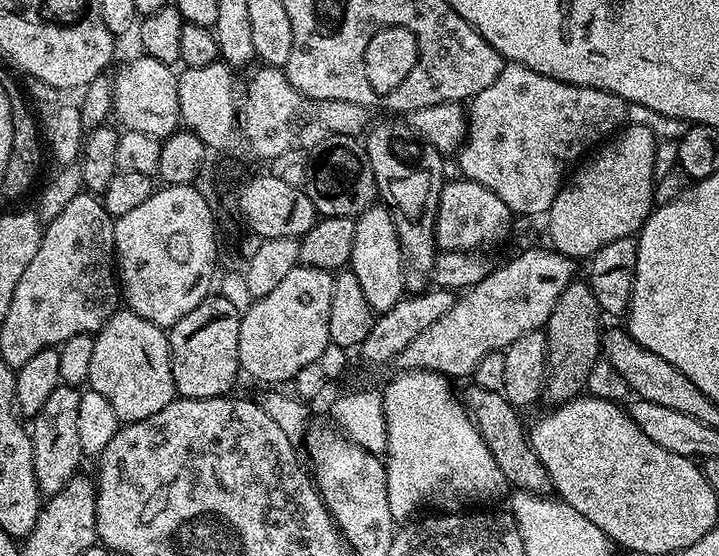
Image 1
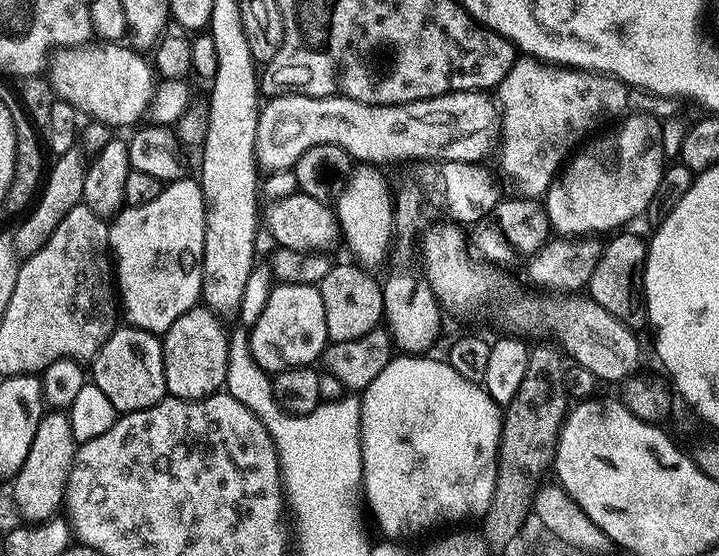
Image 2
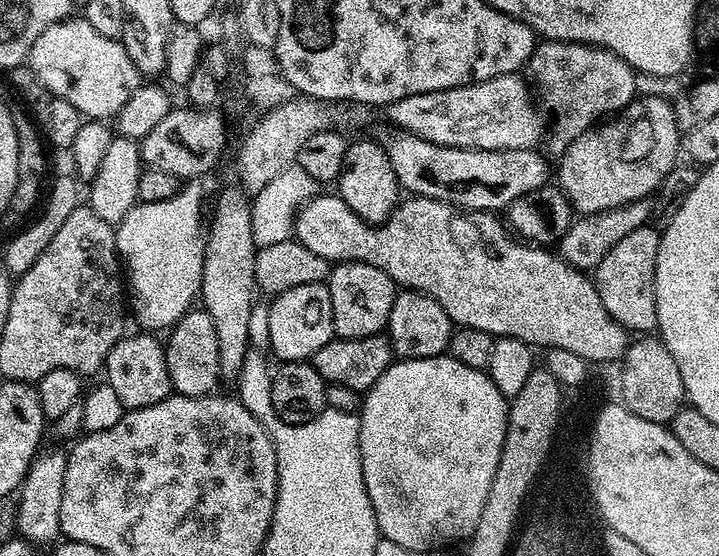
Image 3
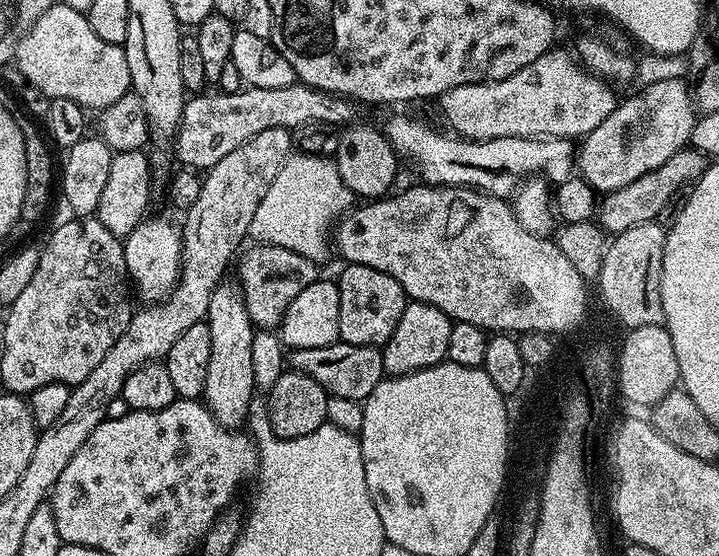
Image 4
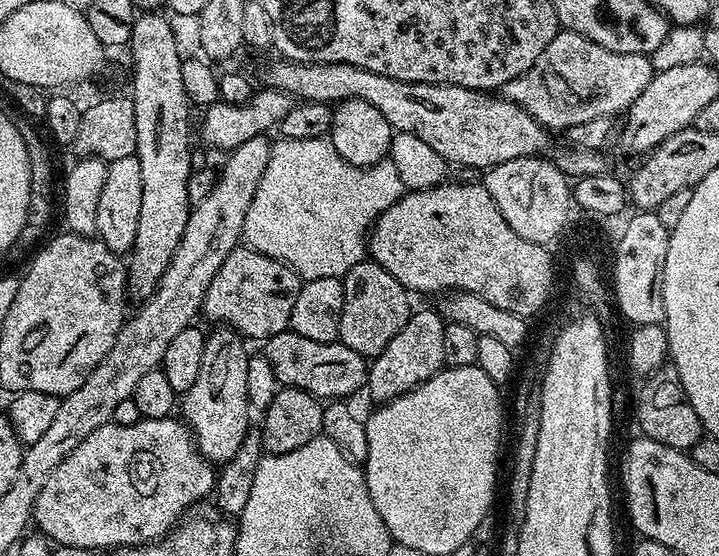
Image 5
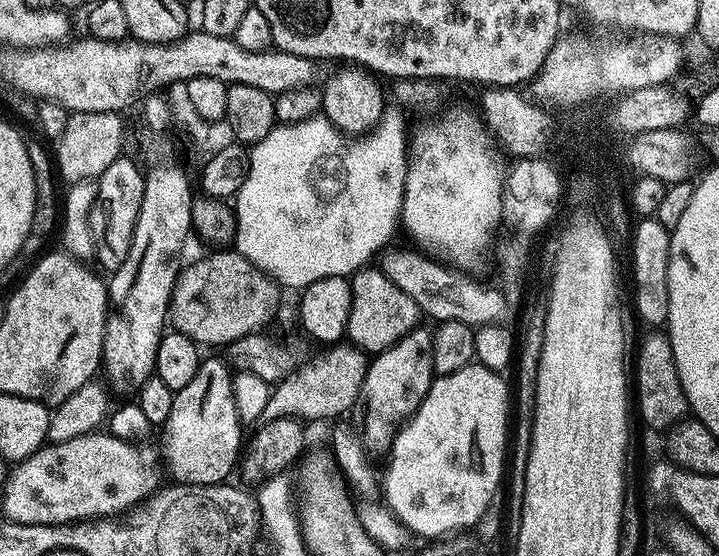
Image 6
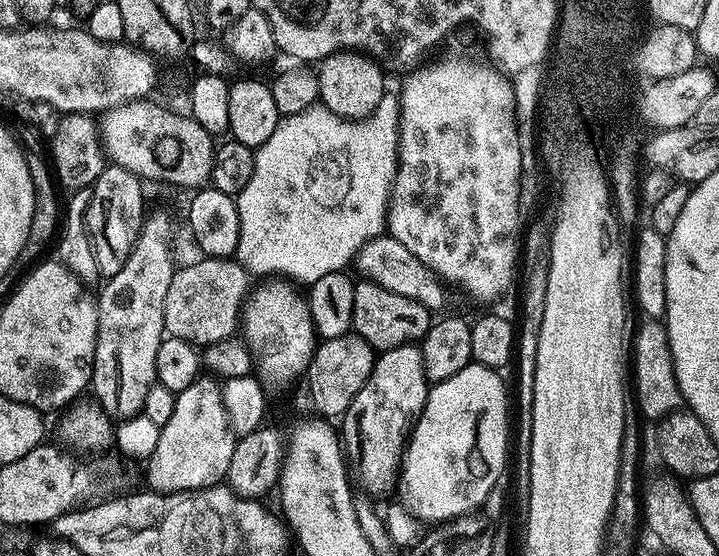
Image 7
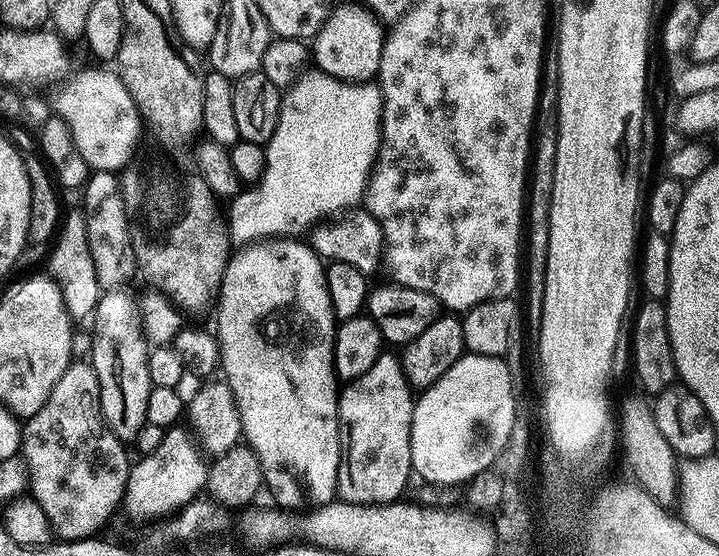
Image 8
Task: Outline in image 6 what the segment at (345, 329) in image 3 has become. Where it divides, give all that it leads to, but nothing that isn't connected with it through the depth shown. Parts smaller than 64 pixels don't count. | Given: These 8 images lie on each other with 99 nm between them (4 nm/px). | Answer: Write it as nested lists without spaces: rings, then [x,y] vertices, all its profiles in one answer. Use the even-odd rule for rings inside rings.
[[[365,266],[350,277],[352,297],[347,339],[365,354],[385,352],[406,334],[410,334],[421,323],[422,313],[410,294],[398,290],[394,282],[379,267]]]

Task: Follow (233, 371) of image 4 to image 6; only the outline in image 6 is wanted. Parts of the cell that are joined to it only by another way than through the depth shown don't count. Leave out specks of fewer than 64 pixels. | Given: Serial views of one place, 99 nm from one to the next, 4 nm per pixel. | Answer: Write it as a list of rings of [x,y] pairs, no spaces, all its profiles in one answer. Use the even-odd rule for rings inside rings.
[[[212,356],[209,358],[201,359],[200,365],[198,366],[198,374],[194,374],[193,380],[190,382],[190,386],[182,386],[182,390],[176,393],[174,398],[174,406],[170,410],[170,418],[166,418],[166,422],[162,425],[162,432],[164,432],[164,456],[162,452],[163,461],[172,470],[173,476],[181,480],[181,485],[191,486],[193,484],[222,484],[229,479],[228,476],[231,474],[232,470],[237,469],[238,459],[242,454],[242,440],[240,444],[240,431],[242,431],[242,425],[240,422],[240,415],[238,414],[238,406],[234,406],[234,386],[232,385],[232,378],[234,372],[230,367],[229,361],[227,359]]]

